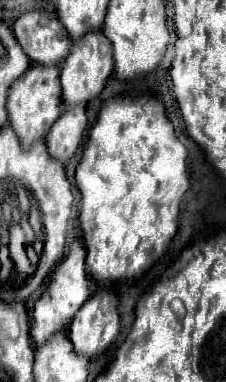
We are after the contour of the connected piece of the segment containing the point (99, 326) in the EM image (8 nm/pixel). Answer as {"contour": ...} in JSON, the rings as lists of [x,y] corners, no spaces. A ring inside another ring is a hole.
{"contour":[[[98,291],[76,313],[70,325],[70,341],[74,351],[82,357],[96,357],[104,353],[120,333],[118,297],[114,291]]]}

